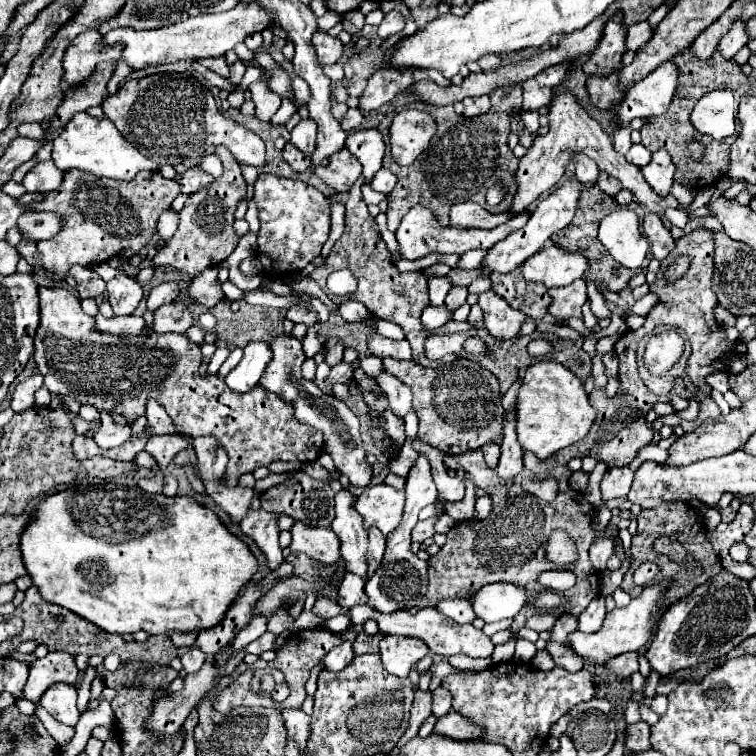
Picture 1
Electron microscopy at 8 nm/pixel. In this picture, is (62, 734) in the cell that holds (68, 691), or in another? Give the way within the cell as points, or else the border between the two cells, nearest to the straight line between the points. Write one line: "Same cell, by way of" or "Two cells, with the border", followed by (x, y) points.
Two cells, with the border (40, 702), (40, 704), (45, 708), (45, 711), (47, 711), (47, 713), (50, 713), (57, 721), (59, 721), (59, 723), (74, 727)

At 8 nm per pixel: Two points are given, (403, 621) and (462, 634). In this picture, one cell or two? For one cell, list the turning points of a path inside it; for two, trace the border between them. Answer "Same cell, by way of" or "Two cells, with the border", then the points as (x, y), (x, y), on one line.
Same cell, by way of (432, 629)

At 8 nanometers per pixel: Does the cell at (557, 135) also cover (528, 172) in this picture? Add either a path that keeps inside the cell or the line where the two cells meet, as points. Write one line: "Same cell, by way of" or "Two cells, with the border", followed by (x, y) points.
Same cell, by way of (552, 155)

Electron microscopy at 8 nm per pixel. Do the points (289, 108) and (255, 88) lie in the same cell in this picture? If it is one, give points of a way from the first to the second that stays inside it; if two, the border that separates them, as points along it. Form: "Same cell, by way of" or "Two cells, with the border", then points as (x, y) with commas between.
Two cells, with the border (271, 120), (273, 115), (275, 115), (275, 113), (280, 108), (282, 98)

